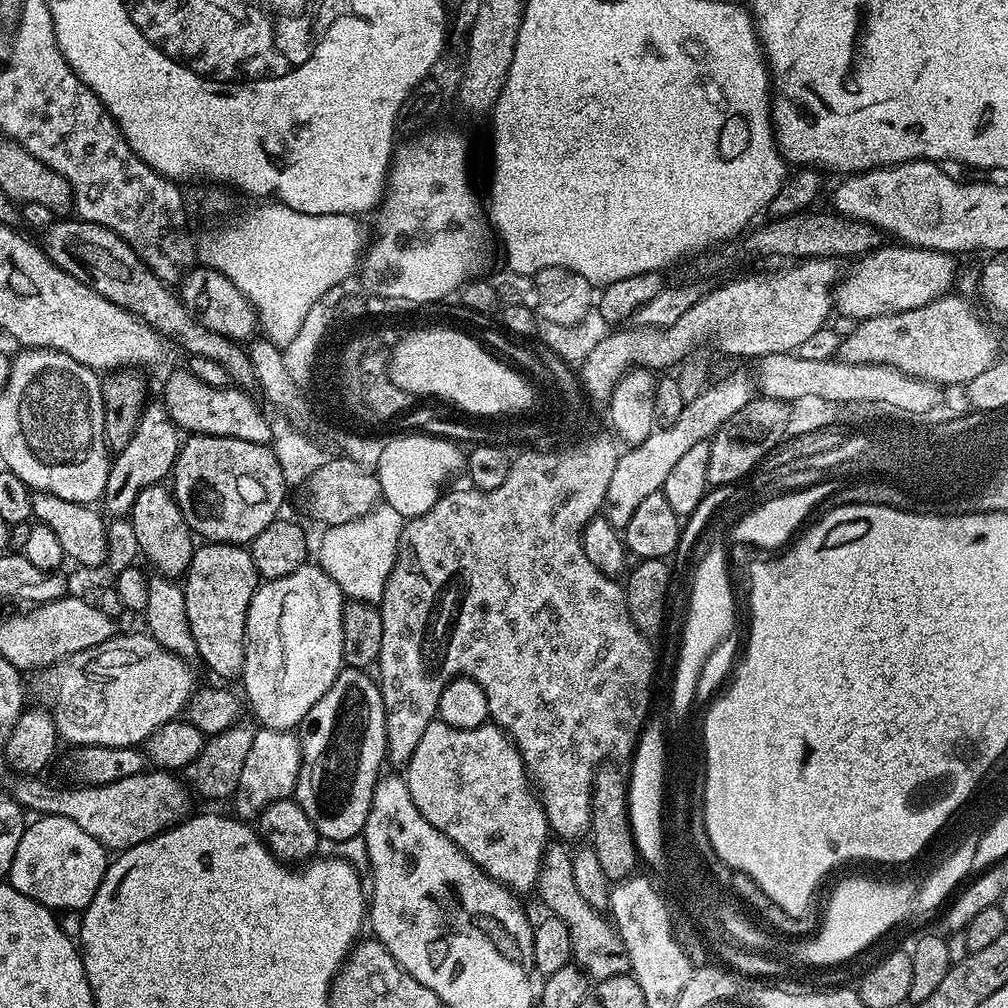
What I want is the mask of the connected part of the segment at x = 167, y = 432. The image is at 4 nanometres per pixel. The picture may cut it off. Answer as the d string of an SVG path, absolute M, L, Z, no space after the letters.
M152 400L145 405L140 415L134 434L121 452L117 453L109 463L106 490L102 497L105 513L112 518L122 518L131 513L134 499L146 486L165 481L177 458L181 439L179 429L170 419L168 409L161 401Z

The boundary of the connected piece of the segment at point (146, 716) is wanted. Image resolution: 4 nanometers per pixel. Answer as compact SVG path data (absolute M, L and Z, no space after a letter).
M140 632L129 634L132 648L105 646L82 650L39 673L40 696L45 700L41 701L50 706L61 741L69 740L72 746L93 744L135 748L147 742L154 730L166 726L166 722L177 719L187 709L189 700L198 688L196 676L188 665L191 663L185 657L166 650L166 646L162 646L154 637Z

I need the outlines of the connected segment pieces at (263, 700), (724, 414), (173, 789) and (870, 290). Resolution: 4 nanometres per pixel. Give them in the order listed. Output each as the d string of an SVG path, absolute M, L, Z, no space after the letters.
M314 562L282 578L263 581L251 599L244 631L244 660L241 681L247 705L263 728L293 731L310 707L326 694L343 667L344 606L346 598L338 584Z
M732 372L729 376L722 377L717 384L711 384L709 383L701 388L696 396L691 397L685 403L682 414L674 419L674 422L657 427L644 442L631 445L627 450L624 450L628 452L621 451L617 455L614 475L610 477L610 490L606 490L606 498L602 509L602 516L617 530L623 530L627 526L630 518L634 515L634 510L640 506L640 503L646 497L663 489L671 468L682 459L682 454L686 454L686 450L691 450L693 446L711 441L712 435L724 425L726 418L734 418L734 414L738 414L738 410L742 410L742 406L746 406L746 402L753 400L758 392L755 379L749 373L747 376L744 372Z
M145 770L112 783L58 788L36 776L20 776L10 786L13 799L27 811L37 815L70 818L86 834L112 852L121 852L168 831L190 813L189 789L173 773L166 770Z
M881 246L859 257L856 273L843 281L838 292L836 304L843 315L857 321L869 320L882 314L914 310L953 291L958 265L949 253L936 252L932 248L892 247L896 248Z

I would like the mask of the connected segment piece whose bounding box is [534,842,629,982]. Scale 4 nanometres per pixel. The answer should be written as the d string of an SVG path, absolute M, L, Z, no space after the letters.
M552 842L544 850L544 861L540 864L540 873L536 879L535 895L540 895L547 911L556 916L568 927L572 957L577 968L588 977L589 981L599 982L606 978L623 976L629 971L628 955L622 938L607 915L592 908L582 898L573 879L571 866L572 852L564 842Z

